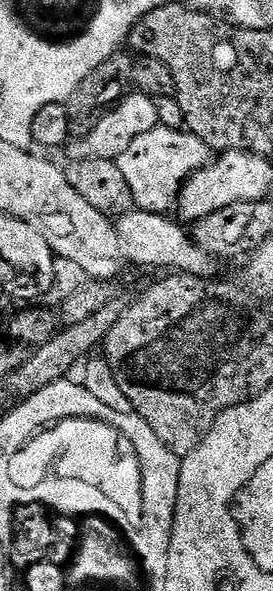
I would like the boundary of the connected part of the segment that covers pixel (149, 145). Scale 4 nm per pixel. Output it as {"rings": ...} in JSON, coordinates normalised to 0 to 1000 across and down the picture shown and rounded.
{"rings":[[[604,208],[579,210],[575,217],[538,222],[538,228],[509,228],[509,235],[425,269],[436,289],[465,301],[465,316],[480,316],[487,345],[505,355],[630,362],[652,352],[648,333],[681,303],[769,277],[773,254],[758,242],[707,225],[652,218],[615,218]]]}

